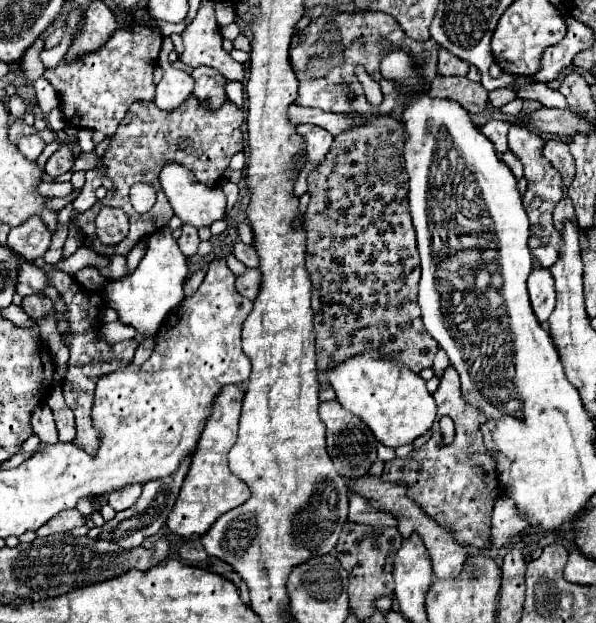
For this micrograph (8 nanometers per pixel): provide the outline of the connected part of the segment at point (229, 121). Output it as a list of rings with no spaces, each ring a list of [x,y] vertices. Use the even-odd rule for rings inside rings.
[[[191,95],[191,97],[187,99],[187,101],[183,101],[183,105],[179,105],[179,107],[177,107],[177,109],[173,109],[173,111],[161,111],[161,109],[159,109],[159,107],[157,107],[155,103],[149,103],[149,101],[137,101],[137,103],[135,103],[135,105],[131,105],[131,109],[127,111],[127,117],[125,117],[125,119],[123,119],[123,121],[119,123],[119,129],[117,129],[117,133],[115,133],[115,135],[111,137],[111,145],[109,145],[107,153],[103,155],[103,167],[113,167],[113,185],[115,185],[115,191],[113,191],[113,193],[109,193],[109,197],[107,197],[107,199],[103,199],[103,201],[97,201],[97,205],[93,205],[93,207],[91,207],[89,211],[81,213],[81,215],[79,215],[77,219],[75,219],[75,223],[77,223],[79,227],[81,227],[83,235],[85,235],[87,239],[91,239],[91,241],[93,241],[93,247],[97,252],[103,253],[104,255],[127,255],[127,253],[129,253],[129,251],[131,251],[131,249],[133,249],[133,247],[135,247],[135,245],[137,245],[137,243],[139,243],[139,241],[141,241],[143,237],[152,235],[153,233],[155,233],[155,231],[157,231],[157,229],[159,229],[159,217],[167,217],[167,197],[165,197],[165,193],[163,193],[161,189],[157,189],[157,187],[159,187],[159,171],[161,171],[161,167],[163,167],[163,165],[167,165],[167,163],[171,163],[171,161],[175,161],[175,163],[179,163],[179,165],[187,167],[187,169],[189,169],[191,173],[195,173],[195,175],[197,175],[197,181],[199,181],[199,183],[205,183],[205,185],[209,185],[209,187],[217,185],[217,183],[219,183],[219,179],[221,179],[221,175],[223,175],[223,171],[227,169],[227,165],[229,165],[231,157],[233,157],[235,153],[243,151],[243,131],[241,131],[241,129],[243,129],[243,121],[245,121],[245,113],[243,113],[241,109],[237,109],[237,107],[235,107],[235,105],[231,103],[231,101],[227,101],[227,105],[223,105],[223,109],[217,109],[215,113],[211,113],[209,109],[201,109],[199,101],[195,101],[195,97],[193,97],[193,95]],[[139,181],[145,181],[145,183],[151,183],[151,185],[155,185],[155,189],[157,189],[157,195],[159,195],[159,197],[157,197],[159,201],[157,201],[157,203],[153,205],[153,209],[151,209],[149,213],[145,213],[145,215],[137,213],[137,211],[135,211],[135,209],[131,207],[131,203],[129,203],[129,189],[131,189],[131,185],[135,185],[135,183],[139,183]],[[103,205],[109,205],[109,207],[121,207],[121,209],[123,209],[123,211],[127,213],[129,221],[131,221],[131,229],[129,229],[129,235],[127,235],[127,239],[123,239],[123,241],[121,241],[119,245],[103,245],[103,243],[101,243],[95,235],[95,218],[97,217],[97,211],[99,211],[99,209],[101,209]]]

